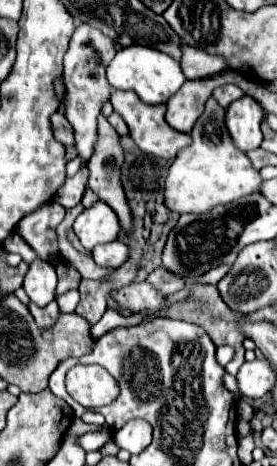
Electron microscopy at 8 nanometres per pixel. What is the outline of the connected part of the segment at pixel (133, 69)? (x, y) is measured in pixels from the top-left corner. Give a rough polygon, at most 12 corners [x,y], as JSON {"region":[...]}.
{"region":[[146,46],[116,52],[108,82],[164,104],[186,82],[178,62]]}

